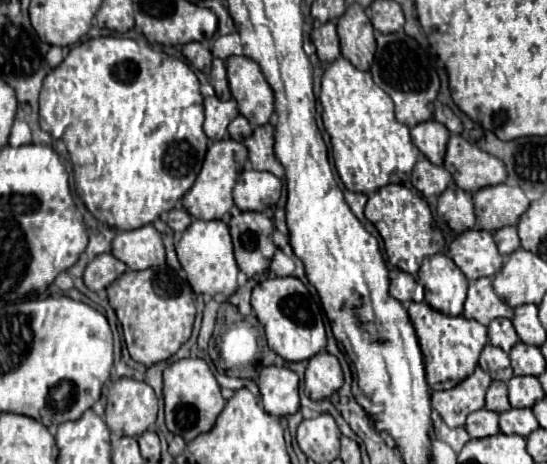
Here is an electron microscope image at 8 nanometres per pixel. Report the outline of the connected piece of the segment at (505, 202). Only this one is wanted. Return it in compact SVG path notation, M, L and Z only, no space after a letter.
M497 184L481 188L475 196L477 226L483 230L499 230L503 226L515 226L519 216L527 210L529 200L519 186Z

